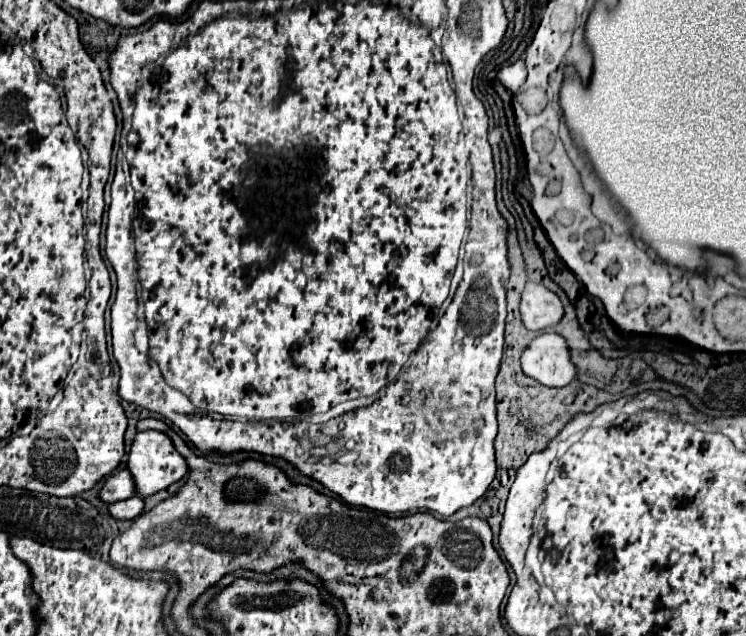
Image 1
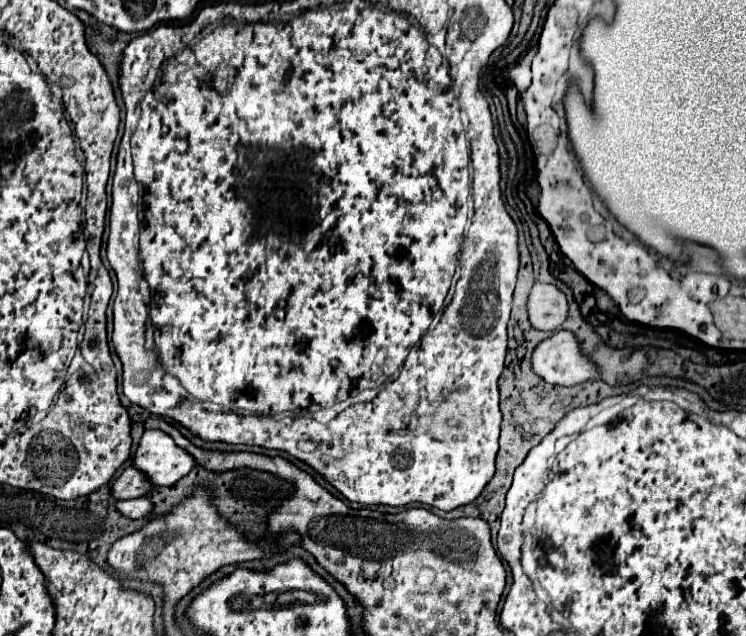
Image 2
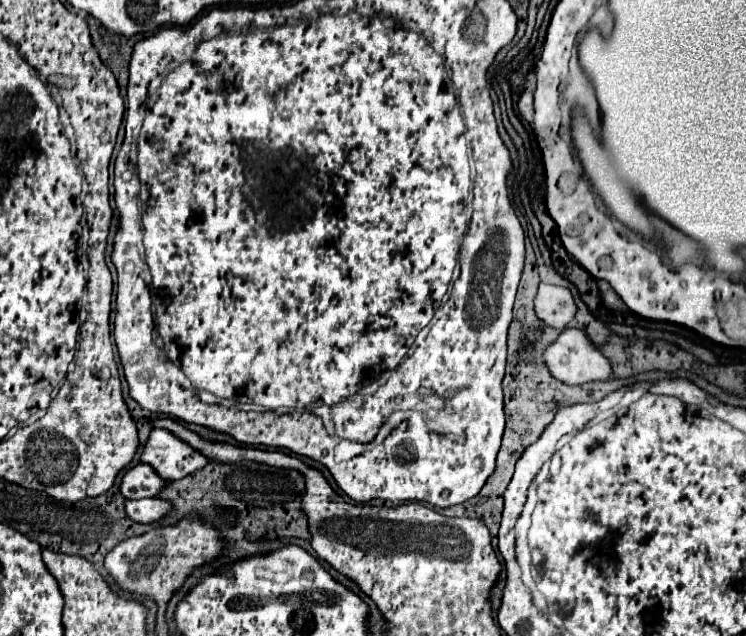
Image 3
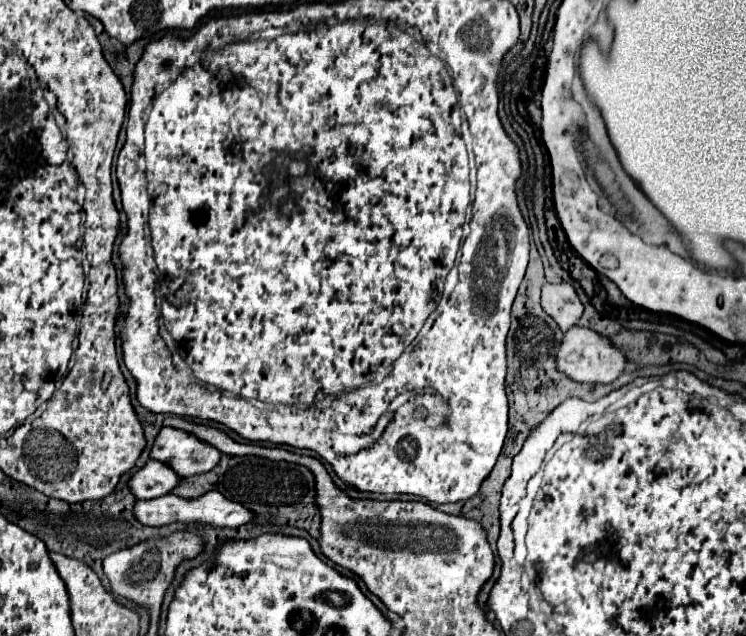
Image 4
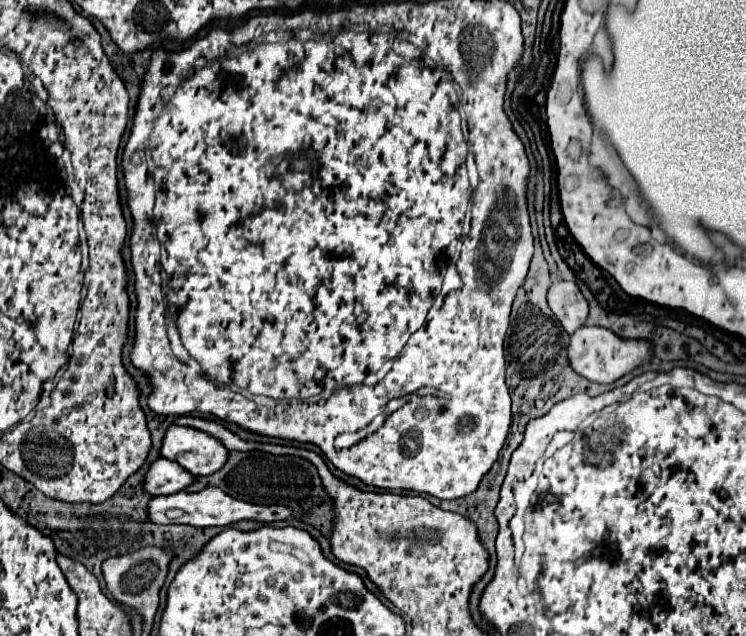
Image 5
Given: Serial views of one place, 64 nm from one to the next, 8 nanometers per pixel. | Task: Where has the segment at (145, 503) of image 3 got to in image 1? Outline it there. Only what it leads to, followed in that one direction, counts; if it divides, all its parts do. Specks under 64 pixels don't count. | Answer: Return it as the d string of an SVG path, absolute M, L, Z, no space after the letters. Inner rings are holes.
M140 496L122 500L122 502L114 502L108 506L110 514L118 520L134 520L144 512L144 500Z

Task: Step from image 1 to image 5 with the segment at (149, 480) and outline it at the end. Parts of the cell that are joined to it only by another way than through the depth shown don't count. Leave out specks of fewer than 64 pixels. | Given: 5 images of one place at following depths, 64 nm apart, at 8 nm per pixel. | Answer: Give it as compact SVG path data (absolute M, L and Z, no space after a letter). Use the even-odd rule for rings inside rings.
M170 426L162 444L164 458L176 460L196 476L218 472L228 454L228 448L218 438L188 426Z

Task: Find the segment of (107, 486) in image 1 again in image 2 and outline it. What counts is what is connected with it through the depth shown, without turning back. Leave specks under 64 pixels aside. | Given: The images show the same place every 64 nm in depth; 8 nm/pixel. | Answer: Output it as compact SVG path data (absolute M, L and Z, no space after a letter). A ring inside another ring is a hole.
M128 466L122 472L122 476L114 482L112 494L116 500L132 500L132 498L148 496L152 488L154 488L154 484L150 482L150 478L144 472L140 472L134 466Z

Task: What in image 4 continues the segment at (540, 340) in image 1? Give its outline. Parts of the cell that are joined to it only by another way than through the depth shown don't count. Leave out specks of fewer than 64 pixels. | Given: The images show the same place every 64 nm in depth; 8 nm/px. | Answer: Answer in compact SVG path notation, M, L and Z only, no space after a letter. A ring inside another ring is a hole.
M576 326L576 328L570 328L568 334L564 336L564 342L556 352L556 362L558 362L558 370L566 372L576 382L612 384L624 372L628 358L624 354L624 350L614 346L608 336L592 332L590 328Z

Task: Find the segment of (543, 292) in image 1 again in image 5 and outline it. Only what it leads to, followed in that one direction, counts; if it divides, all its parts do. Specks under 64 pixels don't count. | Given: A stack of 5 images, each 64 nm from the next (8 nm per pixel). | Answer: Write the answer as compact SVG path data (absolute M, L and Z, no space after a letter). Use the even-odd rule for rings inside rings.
M554 282L548 290L548 304L568 334L582 328L588 318L588 300L582 296L576 282Z

